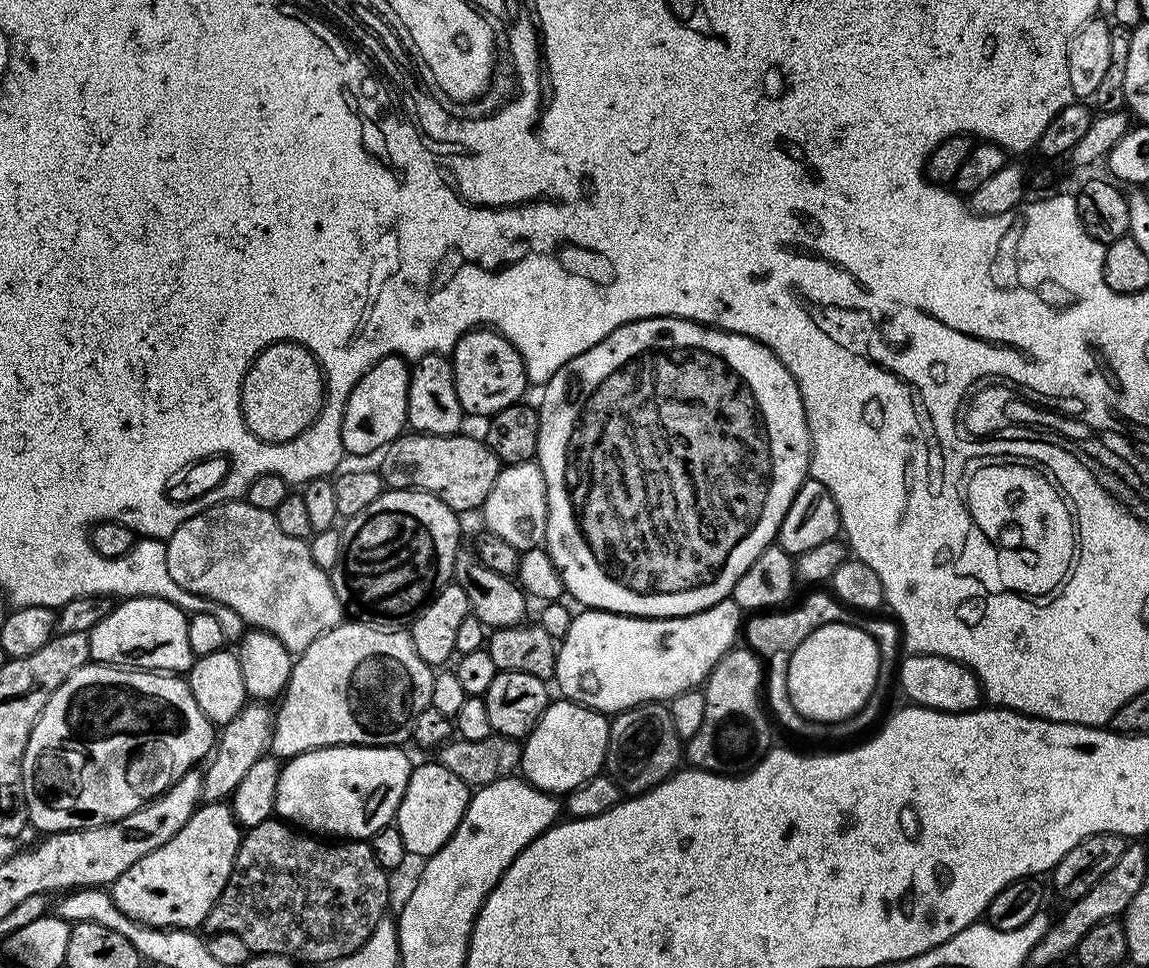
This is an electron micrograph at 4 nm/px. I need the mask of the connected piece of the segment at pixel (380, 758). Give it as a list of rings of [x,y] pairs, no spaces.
[[[340,745],[316,748],[313,752],[291,757],[280,769],[275,815],[285,822],[291,822],[297,829],[323,834],[328,838],[371,838],[378,830],[393,823],[402,802],[413,769],[412,761],[404,750],[398,746]]]

